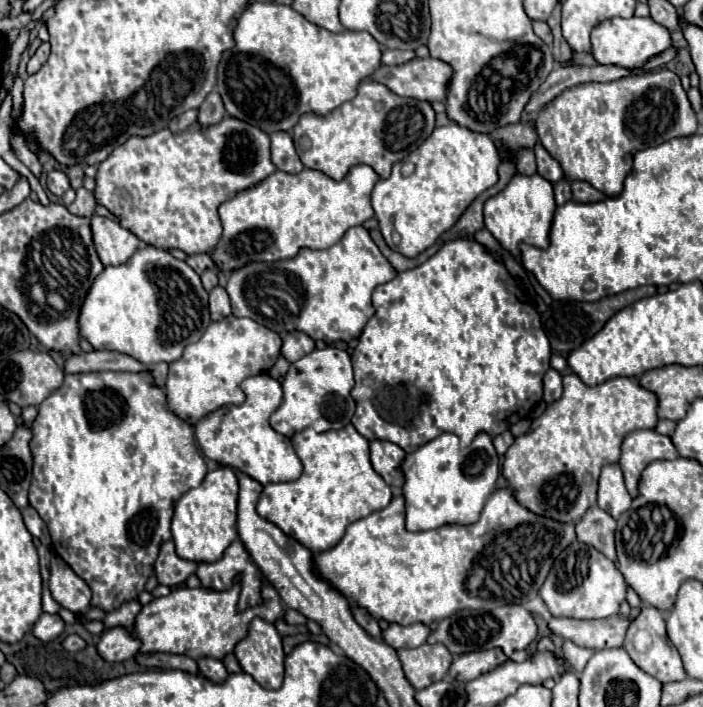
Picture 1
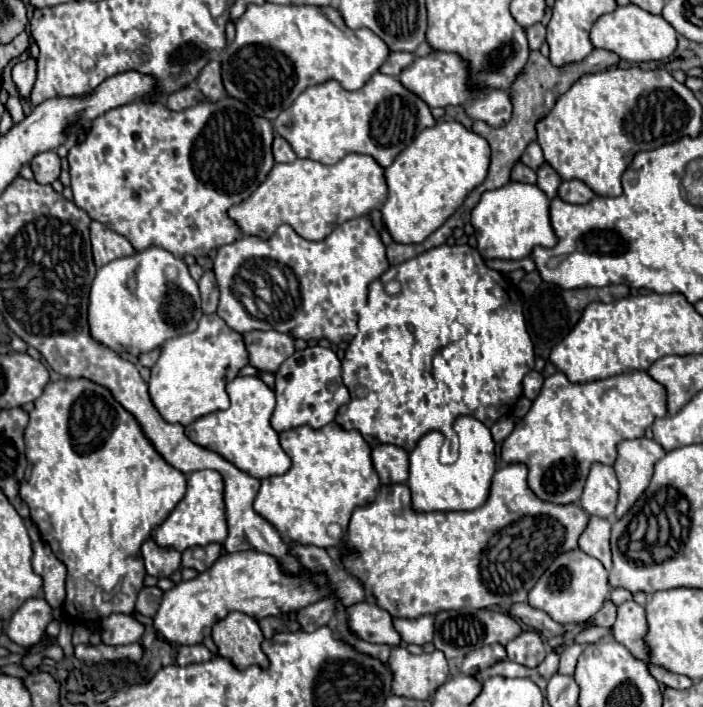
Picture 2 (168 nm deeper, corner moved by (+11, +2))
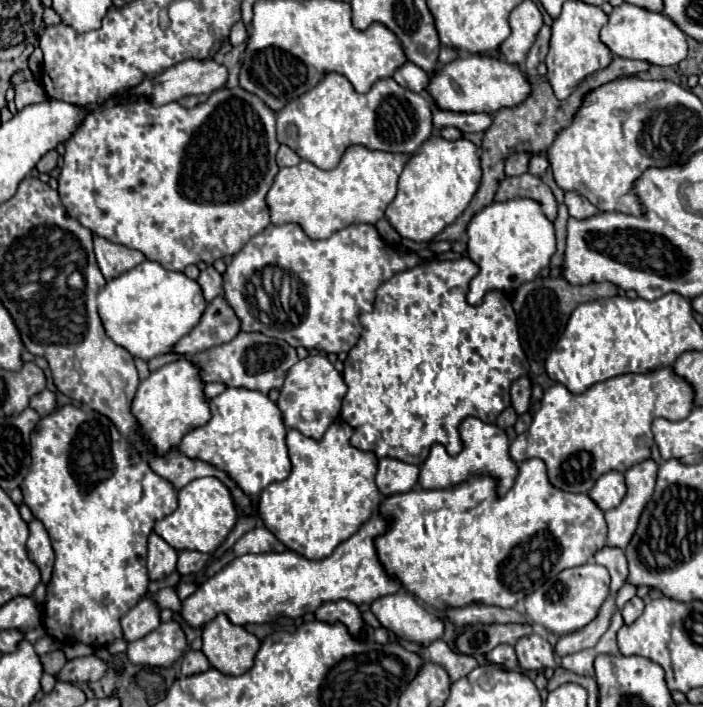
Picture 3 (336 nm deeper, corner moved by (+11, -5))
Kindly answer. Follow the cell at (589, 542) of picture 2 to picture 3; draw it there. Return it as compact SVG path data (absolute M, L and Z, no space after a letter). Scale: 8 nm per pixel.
M604 546L604 548L594 552L594 560L610 572L610 578L612 578L610 590L616 594L624 586L624 578L628 576L628 564L626 564L626 558L624 558L624 550Z

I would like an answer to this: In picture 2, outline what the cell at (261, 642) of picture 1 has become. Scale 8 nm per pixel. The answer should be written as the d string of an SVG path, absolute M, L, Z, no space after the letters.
M228 613L224 619L216 621L212 639L218 647L218 655L230 659L238 671L250 665L268 665L268 659L260 649L264 635L258 623L244 613Z

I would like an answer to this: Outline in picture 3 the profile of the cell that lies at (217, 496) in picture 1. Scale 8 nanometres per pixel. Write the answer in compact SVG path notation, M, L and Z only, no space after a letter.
M198 478L178 490L178 508L154 524L154 532L162 536L172 548L216 552L238 520L238 510L232 504L230 490L218 478Z

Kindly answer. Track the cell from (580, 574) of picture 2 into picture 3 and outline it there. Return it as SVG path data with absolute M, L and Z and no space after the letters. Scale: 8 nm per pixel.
M592 560L582 566L576 566L576 568L566 568L558 576L544 582L544 586L540 586L536 592L532 592L526 598L528 620L548 628L550 632L554 632L558 636L578 632L598 616L600 606L604 604L606 596L610 594L608 584L610 584L608 570Z

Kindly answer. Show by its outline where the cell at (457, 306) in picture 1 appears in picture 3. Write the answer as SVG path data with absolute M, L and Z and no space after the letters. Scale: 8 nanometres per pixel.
M468 256L458 258L458 260L428 260L428 262L422 262L422 264L414 266L414 268L410 268L410 270L394 274L390 280L386 280L376 290L374 310L370 314L362 316L360 340L348 352L348 358L344 362L344 372L342 372L344 382L348 386L348 392L346 392L344 402L342 402L342 420L354 428L354 436L350 438L350 444L354 448L364 450L364 452L374 452L378 458L390 456L390 458L420 466L426 460L426 456L430 452L430 446L436 444L436 442L440 442L450 456L456 456L462 450L462 442L460 442L460 436L458 436L458 426L460 426L460 422L464 418L474 416L474 418L480 418L482 422L494 424L496 418L510 406L510 386L512 386L512 382L516 378L528 374L528 360L526 360L526 354L524 354L522 344L520 344L516 314L514 314L510 296L500 292L500 290L488 290L484 294L484 298L482 298L482 304L476 304L476 306L468 304L466 294L468 294L468 284L472 280L472 274L476 274L476 264Z

